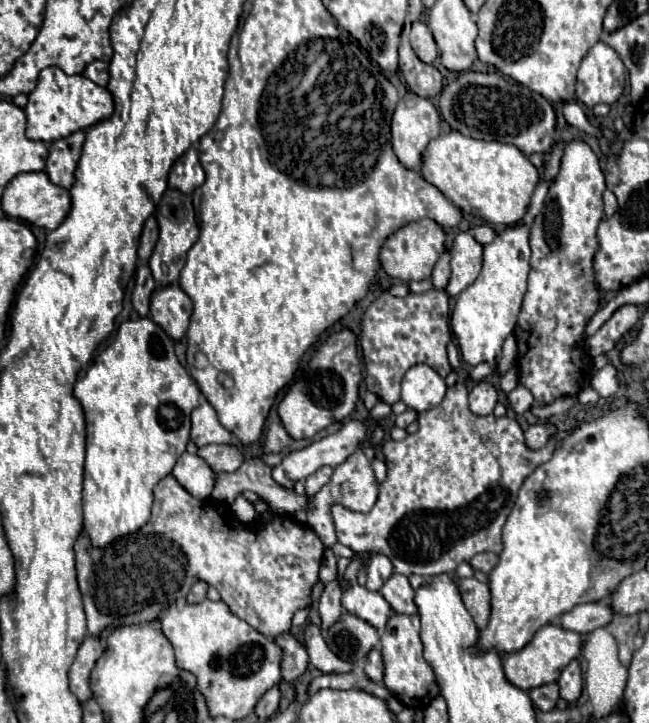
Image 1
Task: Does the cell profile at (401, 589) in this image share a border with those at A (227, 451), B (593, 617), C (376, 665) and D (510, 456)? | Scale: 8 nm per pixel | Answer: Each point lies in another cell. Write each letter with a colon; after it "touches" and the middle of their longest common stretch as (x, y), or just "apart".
A: apart
B: apart
C: apart
D: touches (401, 574)

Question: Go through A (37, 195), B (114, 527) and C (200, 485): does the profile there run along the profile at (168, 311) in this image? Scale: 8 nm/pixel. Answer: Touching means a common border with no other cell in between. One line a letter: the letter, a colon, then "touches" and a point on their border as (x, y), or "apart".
A: apart
B: touches (162, 329)
C: apart

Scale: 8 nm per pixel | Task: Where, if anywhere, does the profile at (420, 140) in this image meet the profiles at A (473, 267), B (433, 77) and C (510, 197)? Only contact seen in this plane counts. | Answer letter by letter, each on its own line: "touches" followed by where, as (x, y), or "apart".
A: apart
B: touches (421, 96)
C: touches (426, 149)

